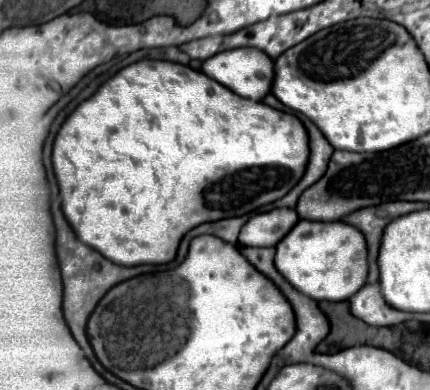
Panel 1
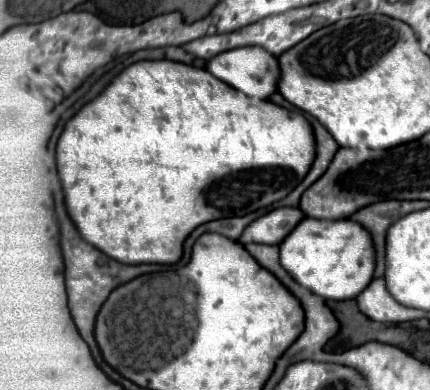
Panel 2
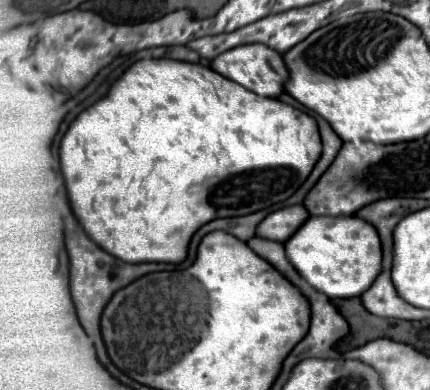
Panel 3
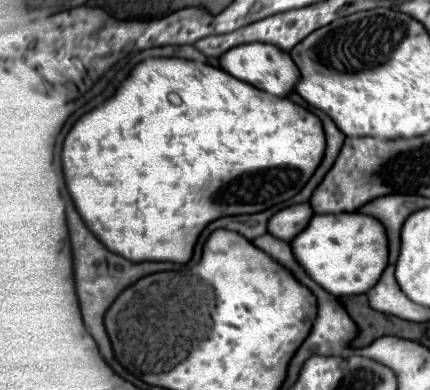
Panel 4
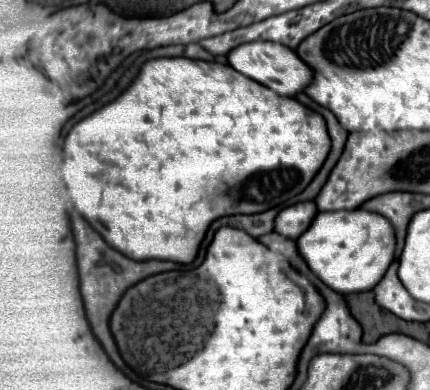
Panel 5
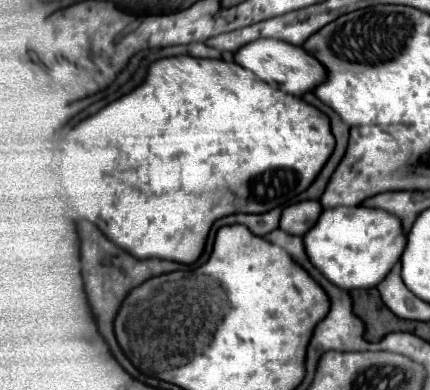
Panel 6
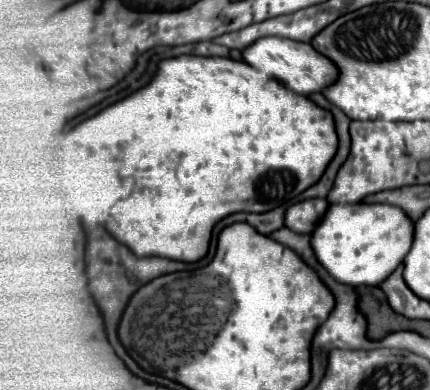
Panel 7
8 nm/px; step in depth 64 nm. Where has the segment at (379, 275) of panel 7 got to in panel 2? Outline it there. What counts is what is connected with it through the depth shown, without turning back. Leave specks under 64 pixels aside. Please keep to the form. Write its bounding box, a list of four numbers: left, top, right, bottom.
[280,218,376,300]

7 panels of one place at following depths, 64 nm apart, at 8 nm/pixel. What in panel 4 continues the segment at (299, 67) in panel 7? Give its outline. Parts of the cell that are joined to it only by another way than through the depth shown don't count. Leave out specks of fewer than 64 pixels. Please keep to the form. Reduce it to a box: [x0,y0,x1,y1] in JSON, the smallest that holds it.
[220,44,300,96]

